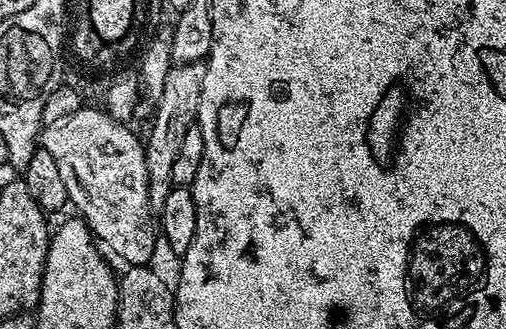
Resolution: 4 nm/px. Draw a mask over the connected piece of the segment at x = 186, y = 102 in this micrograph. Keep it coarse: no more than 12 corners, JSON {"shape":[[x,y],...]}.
{"shape":[[203,62],[173,65],[144,143],[149,201],[174,186],[174,161],[196,123]]}

